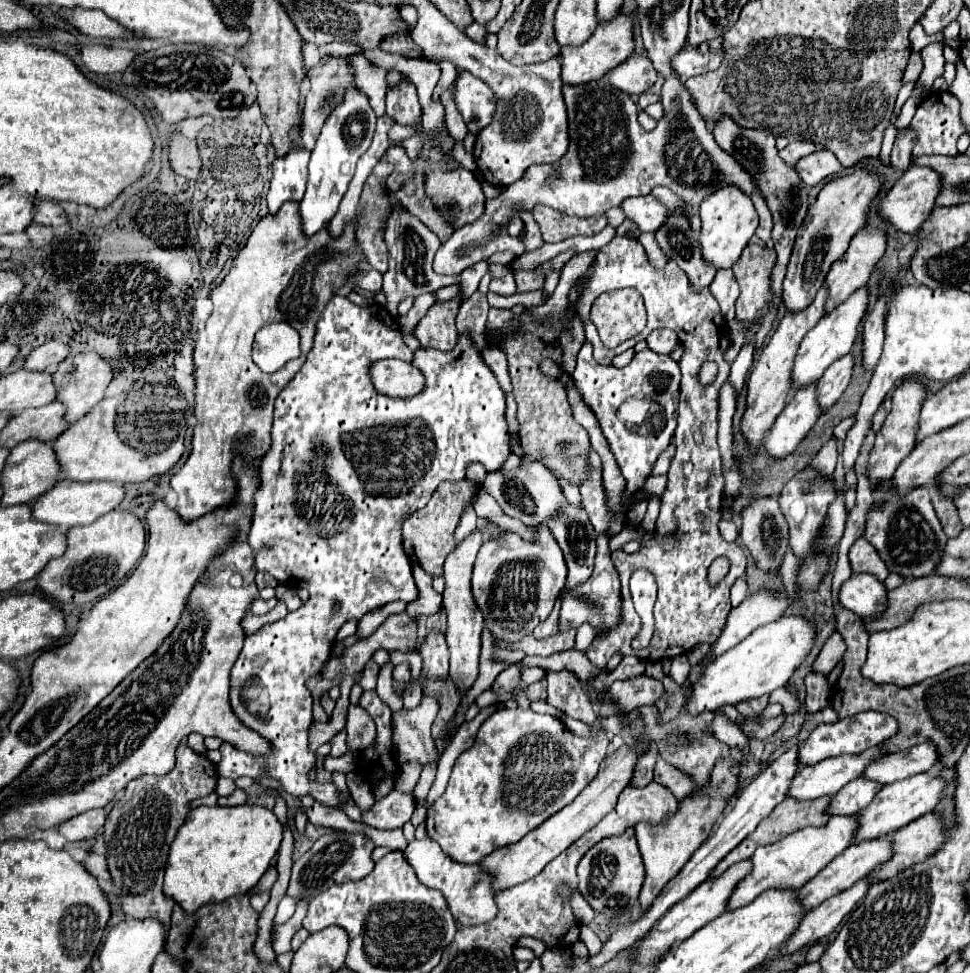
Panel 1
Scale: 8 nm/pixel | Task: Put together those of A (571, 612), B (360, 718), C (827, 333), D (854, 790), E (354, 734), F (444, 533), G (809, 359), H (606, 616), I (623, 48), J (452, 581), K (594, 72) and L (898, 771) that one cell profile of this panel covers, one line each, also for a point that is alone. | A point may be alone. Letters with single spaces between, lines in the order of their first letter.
A H
B E
C G
D
F
I K
J
L

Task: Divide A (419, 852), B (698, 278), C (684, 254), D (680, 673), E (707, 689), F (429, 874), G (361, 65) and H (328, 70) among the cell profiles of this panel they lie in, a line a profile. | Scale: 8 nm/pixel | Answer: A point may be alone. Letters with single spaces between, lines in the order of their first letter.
A F
B C
D
E
G
H

